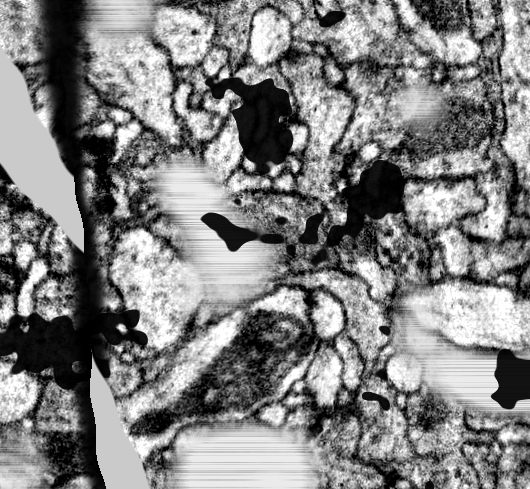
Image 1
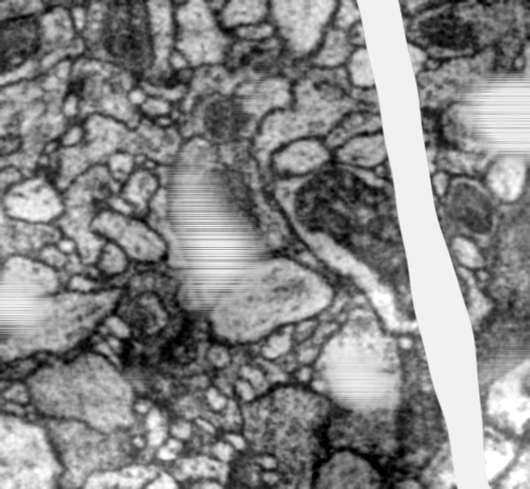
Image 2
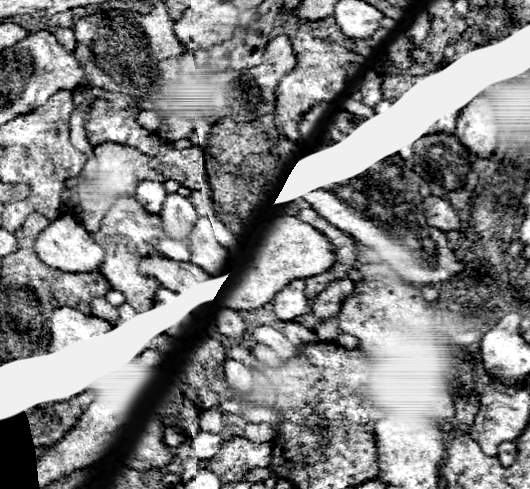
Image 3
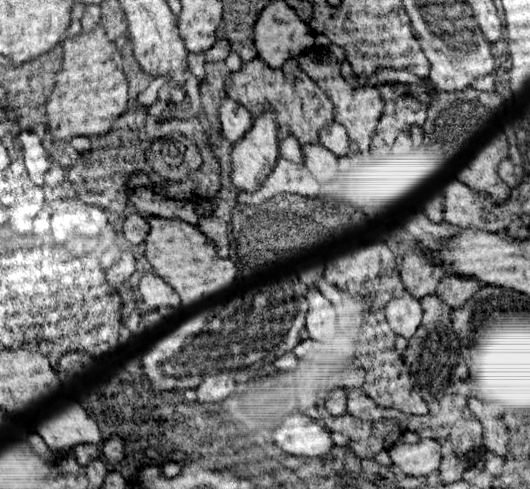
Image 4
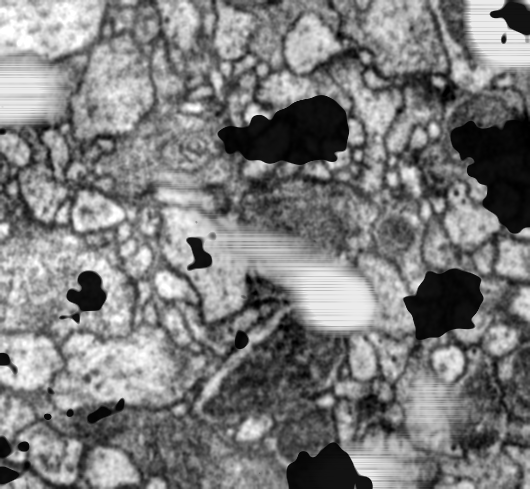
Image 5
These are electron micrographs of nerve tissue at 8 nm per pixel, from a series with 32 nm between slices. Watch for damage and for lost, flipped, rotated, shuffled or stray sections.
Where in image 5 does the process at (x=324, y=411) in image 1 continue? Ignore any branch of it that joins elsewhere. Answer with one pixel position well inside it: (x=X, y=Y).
(x=363, y=362)

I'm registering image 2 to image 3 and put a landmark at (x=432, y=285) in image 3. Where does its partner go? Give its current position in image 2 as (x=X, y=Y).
(x=409, y=332)

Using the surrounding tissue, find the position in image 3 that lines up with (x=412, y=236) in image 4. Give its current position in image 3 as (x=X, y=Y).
(x=280, y=12)

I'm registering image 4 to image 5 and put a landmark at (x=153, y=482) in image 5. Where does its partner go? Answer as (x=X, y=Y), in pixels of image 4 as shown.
(x=110, y=438)

